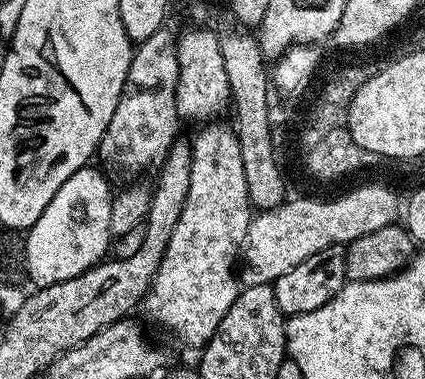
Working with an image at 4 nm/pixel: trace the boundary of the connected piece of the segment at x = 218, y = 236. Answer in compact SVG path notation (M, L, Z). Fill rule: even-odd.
M209 123L197 133L197 138L192 138L193 154L191 155L191 187L187 191L187 203L183 203L183 215L179 215L179 223L175 223L175 231L171 234L171 243L167 243L167 251L163 251L163 259L159 263L159 271L155 271L155 279L151 283L149 292L145 294L143 302L143 310L161 329L166 329L173 337L178 337L185 345L197 345L196 347L204 347L208 345L211 338L215 335L215 331L219 327L219 323L223 319L223 315L227 315L227 311L231 311L231 303L235 303L239 292L239 281L233 278L233 264L238 264L239 258L243 253L245 236L249 230L251 220L251 206L247 189L247 179L244 178L243 156L240 154L240 143L237 141L237 134L229 125L217 125L221 123Z

